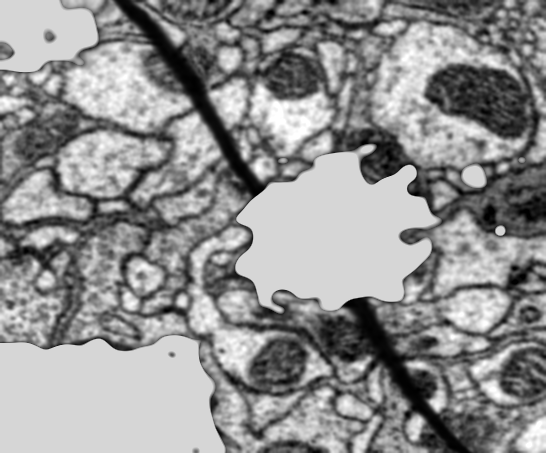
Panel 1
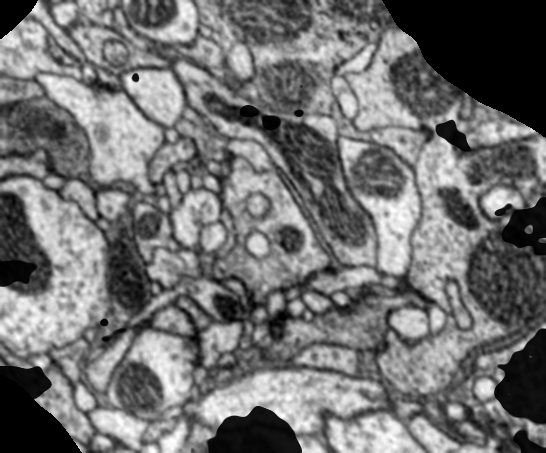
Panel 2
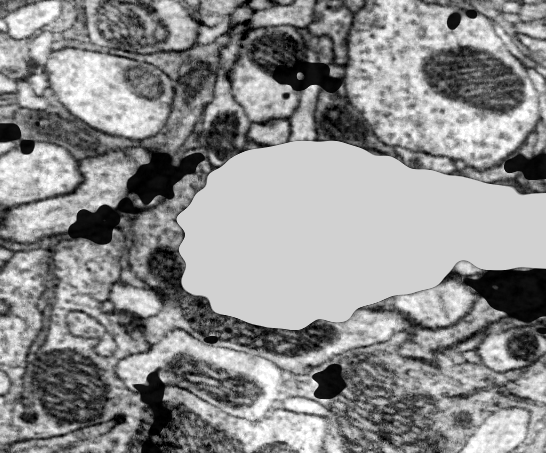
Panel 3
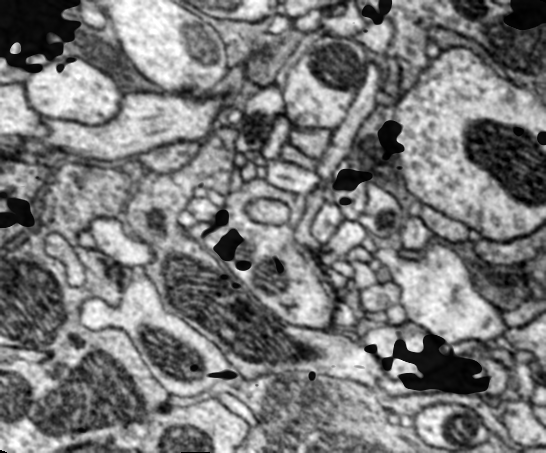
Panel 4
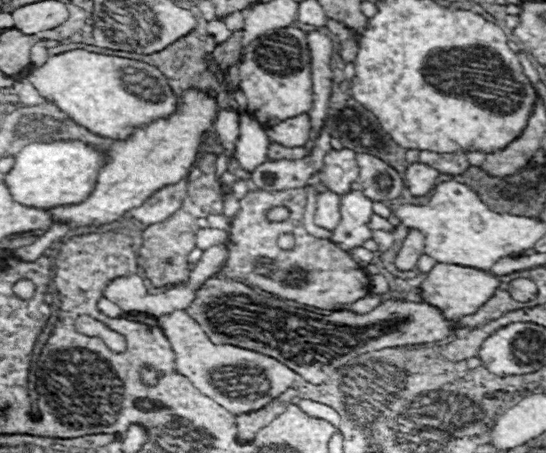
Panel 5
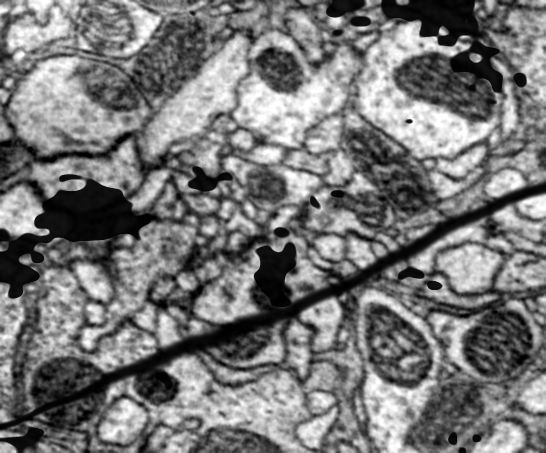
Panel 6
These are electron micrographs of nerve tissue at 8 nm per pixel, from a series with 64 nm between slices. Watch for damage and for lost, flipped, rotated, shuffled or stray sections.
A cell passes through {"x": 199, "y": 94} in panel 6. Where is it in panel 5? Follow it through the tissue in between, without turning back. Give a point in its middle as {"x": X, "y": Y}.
{"x": 163, "y": 153}

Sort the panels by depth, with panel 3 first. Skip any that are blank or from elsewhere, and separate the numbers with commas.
3, 4, 5, 2, 1, 6

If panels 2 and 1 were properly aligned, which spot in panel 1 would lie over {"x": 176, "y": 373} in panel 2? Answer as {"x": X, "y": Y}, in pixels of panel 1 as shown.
{"x": 271, "y": 112}

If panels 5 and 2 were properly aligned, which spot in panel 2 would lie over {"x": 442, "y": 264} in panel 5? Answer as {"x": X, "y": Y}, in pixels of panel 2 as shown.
{"x": 157, "y": 125}

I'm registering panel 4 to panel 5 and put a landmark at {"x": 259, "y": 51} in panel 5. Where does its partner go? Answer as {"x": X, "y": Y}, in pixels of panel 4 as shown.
{"x": 316, "y": 55}

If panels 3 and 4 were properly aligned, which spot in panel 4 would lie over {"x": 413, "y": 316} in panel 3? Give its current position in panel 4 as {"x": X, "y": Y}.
{"x": 371, "y": 361}

